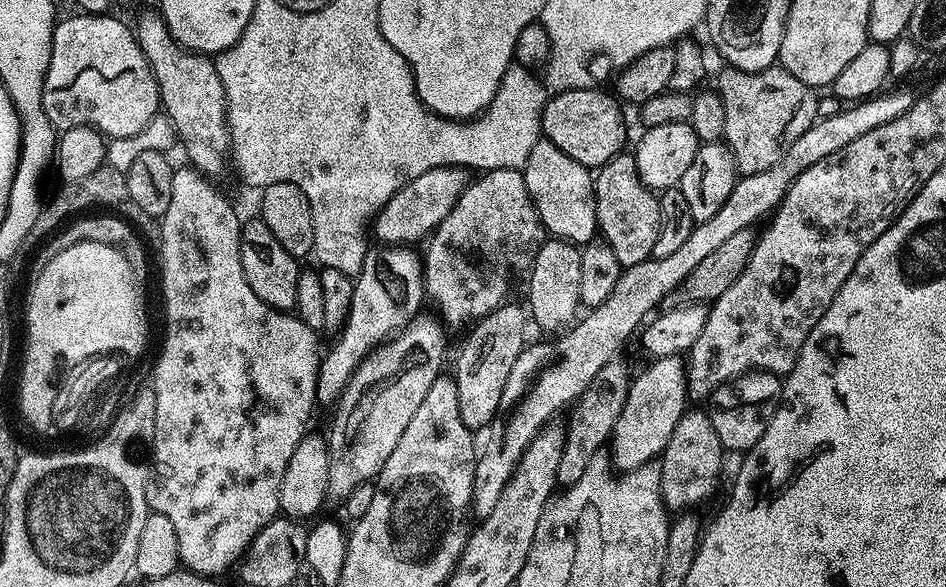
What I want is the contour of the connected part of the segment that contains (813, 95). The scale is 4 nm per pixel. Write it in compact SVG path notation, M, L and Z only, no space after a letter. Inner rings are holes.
M731 66L721 67L720 77L717 78L715 87L718 89L721 101L725 106L725 132L723 139L726 141L728 149L734 154L734 162L736 163L736 171L740 176L749 176L750 174L758 174L762 170L770 170L770 166L774 166L782 158L782 154L786 154L786 150L790 150L790 146L794 146L794 142L798 142L798 138L802 138L802 134L806 134L806 130L811 124L815 124L818 117L816 115L817 93L802 82L798 82L798 78L794 78L794 74L790 74L784 68L773 66L763 68L760 72L747 72L746 70L738 70Z

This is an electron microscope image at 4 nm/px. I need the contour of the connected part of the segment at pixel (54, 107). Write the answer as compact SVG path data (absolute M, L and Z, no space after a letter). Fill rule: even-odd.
M75 14L68 16L57 23L55 30L52 32L52 53L50 54L50 66L44 79L44 93L42 94L42 106L46 110L46 118L58 130L73 128L74 126L91 126L99 132L103 132L108 138L126 138L138 134L152 121L161 111L160 91L156 85L156 79L152 73L152 68L148 64L147 58L142 54L140 43L136 41L136 33L131 27L128 28L120 20L115 20L112 14Z

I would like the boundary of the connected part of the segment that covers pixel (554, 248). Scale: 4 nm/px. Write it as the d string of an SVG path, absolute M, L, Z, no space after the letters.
M545 239L538 254L532 260L528 270L528 304L527 311L544 328L567 329L577 317L576 306L581 305L580 287L582 286L581 249L567 240Z

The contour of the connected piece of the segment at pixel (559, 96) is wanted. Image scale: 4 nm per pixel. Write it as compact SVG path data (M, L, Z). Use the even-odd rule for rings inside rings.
M579 88L555 93L544 105L542 114L543 139L554 142L562 154L570 154L574 162L582 162L589 170L598 170L625 151L624 139L628 128L624 125L621 101L611 91L600 88Z

